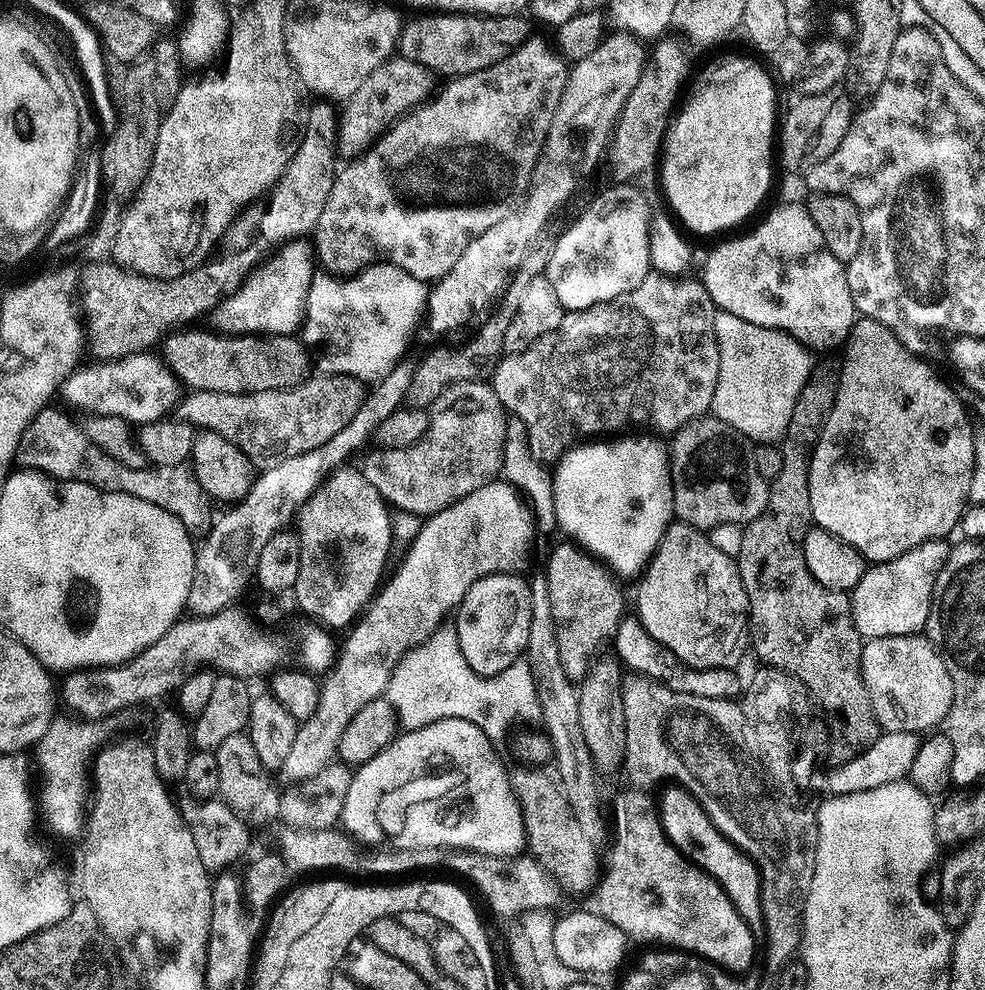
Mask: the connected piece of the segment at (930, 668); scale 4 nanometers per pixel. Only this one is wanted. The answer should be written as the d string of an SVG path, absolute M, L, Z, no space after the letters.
M927 635L865 639L860 676L883 731L924 734L947 721L954 682L950 682L950 670L946 670L946 662L942 662L940 652L928 641Z

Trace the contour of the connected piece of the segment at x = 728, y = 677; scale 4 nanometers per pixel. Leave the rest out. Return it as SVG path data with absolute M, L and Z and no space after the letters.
M625 614L620 617L620 624L616 627L616 634L614 637L614 655L621 665L629 673L639 674L641 676L648 676L652 680L657 680L661 684L666 685L670 690L675 692L681 692L682 694L698 694L702 698L736 698L741 695L742 692L742 680L735 675L737 674L731 668L690 668L688 665L681 662L681 660L674 655L668 648L662 647L659 642L649 634L645 632L640 620L634 614Z

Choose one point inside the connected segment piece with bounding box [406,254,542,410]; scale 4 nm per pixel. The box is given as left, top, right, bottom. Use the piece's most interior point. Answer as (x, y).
(440, 370)

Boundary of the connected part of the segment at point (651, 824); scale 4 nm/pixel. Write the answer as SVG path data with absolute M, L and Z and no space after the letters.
M631 786L625 787L625 792L620 792L616 796L616 801L612 804L612 845L608 848L608 861L603 861L602 875L599 877L598 883L587 893L586 910L590 914L594 914L598 918L606 918L608 922L623 929L625 933L633 940L653 940L653 945L667 946L673 950L679 950L681 953L693 952L696 956L705 956L706 959L712 960L711 962L715 967L727 968L733 974L747 973L747 968L751 966L752 959L756 956L756 947L758 941L752 936L750 926L742 918L742 914L736 909L736 904L730 902L730 898L725 894L723 886L717 882L714 877L708 872L704 872L697 864L692 863L691 860L686 859L681 852L676 849L670 841L668 835L664 832L664 828L660 824L660 813L657 805L648 797L647 791Z

